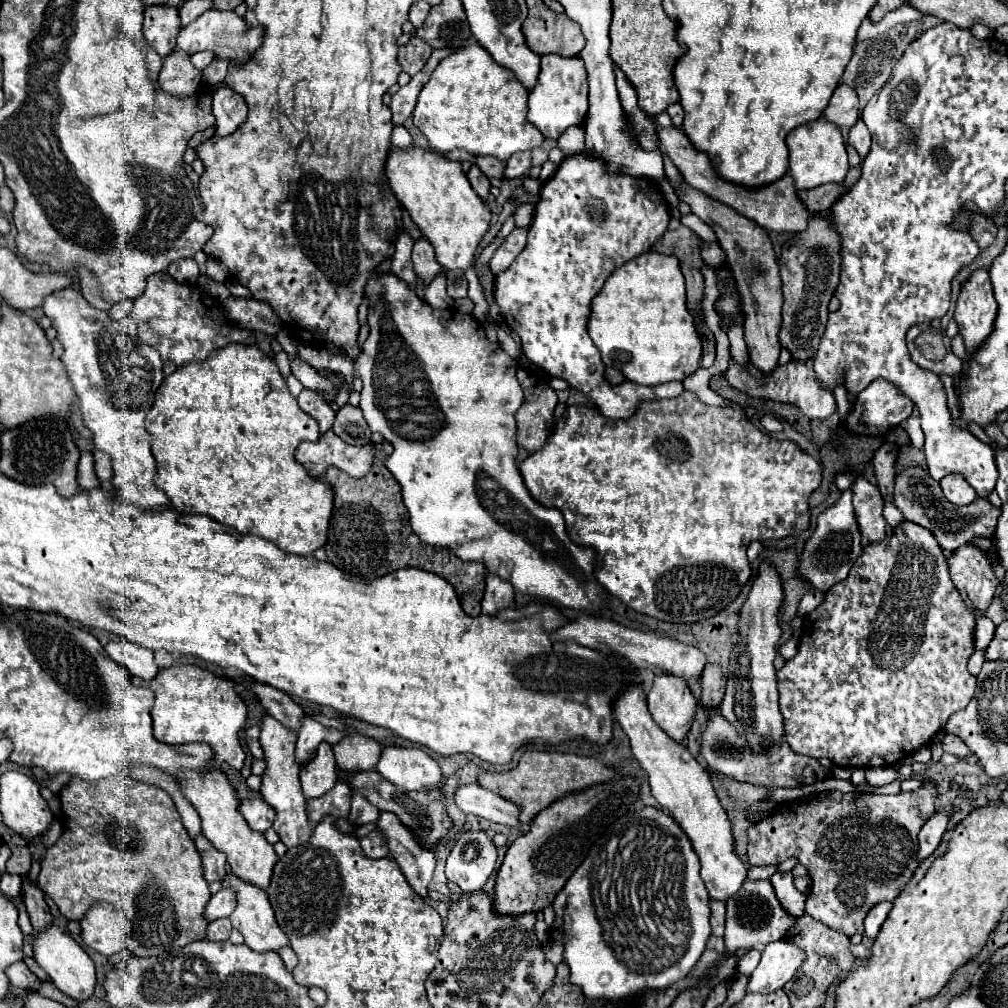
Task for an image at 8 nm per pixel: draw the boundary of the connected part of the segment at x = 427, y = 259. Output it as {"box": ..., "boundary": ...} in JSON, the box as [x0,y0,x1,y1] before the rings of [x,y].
{"box":[413,238,441,286],"boundary":[[[425,238],[417,240],[413,246],[413,264],[415,274],[423,280],[423,286],[429,286],[429,282],[441,272],[441,264],[435,258],[435,248]]]}

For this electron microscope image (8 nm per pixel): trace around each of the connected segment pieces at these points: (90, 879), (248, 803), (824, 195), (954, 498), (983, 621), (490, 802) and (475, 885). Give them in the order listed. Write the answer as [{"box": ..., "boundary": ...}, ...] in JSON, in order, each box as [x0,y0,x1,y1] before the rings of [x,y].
[{"box":[39,776,211,956],"boundary":[[[129,776],[103,778],[87,782],[73,778],[59,794],[65,818],[63,836],[47,850],[41,862],[39,888],[51,896],[67,920],[81,920],[85,910],[97,902],[111,902],[117,910],[123,910],[125,918],[133,926],[133,934],[125,938],[125,948],[133,956],[163,956],[171,948],[183,948],[189,942],[205,940],[209,920],[205,918],[205,906],[211,898],[209,884],[203,878],[201,854],[195,848],[193,838],[187,834],[179,812],[171,796]]]},{"box":[239,798,275,832],"boundary":[[[263,798],[241,800],[239,802],[239,812],[255,832],[265,832],[267,828],[273,826],[273,820],[275,820],[273,806],[269,806]]]},{"box":[799,184,849,214],"boundary":[[[823,184],[813,190],[805,190],[805,192],[801,190],[799,198],[813,214],[821,214],[821,212],[827,212],[847,190],[849,188],[843,184]]]},{"box":[939,474,977,506],"boundary":[[[959,474],[955,476],[947,476],[945,480],[941,480],[939,482],[941,484],[941,490],[943,490],[943,494],[945,494],[945,498],[949,500],[949,502],[953,502],[953,504],[957,504],[957,506],[961,506],[961,504],[969,504],[969,502],[973,502],[975,498],[977,498],[977,494],[975,494],[975,490],[965,482],[965,478],[961,478]]]},{"box":[973,616,995,650],"boundary":[[[977,616],[975,618],[975,628],[973,628],[973,646],[975,646],[975,650],[983,650],[991,642],[993,634],[995,634],[995,624],[985,616]]]},{"box":[455,784,519,828],"boundary":[[[469,784],[469,786],[459,786],[457,796],[455,796],[457,806],[463,812],[475,814],[479,818],[497,822],[497,824],[507,824],[511,828],[519,828],[519,808],[511,800],[479,786],[479,784]]]},{"box":[445,830,497,894],"boundary":[[[483,830],[463,832],[447,858],[445,874],[461,888],[463,894],[471,894],[485,886],[495,864],[497,848],[491,836]]]}]

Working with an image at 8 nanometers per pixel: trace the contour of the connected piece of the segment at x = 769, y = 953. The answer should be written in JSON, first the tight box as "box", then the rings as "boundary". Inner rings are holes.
{"box":[747,940,805,994],"boundary":[[[785,940],[771,942],[769,946],[763,948],[761,962],[749,976],[747,990],[769,994],[783,988],[785,982],[793,978],[803,960],[805,954],[801,954],[801,950],[797,950],[797,946],[793,946],[791,942]]]}

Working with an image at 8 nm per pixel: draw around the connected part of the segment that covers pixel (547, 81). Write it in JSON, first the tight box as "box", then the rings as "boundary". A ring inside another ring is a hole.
{"box":[527,54,589,140],"boundary":[[[559,54],[541,56],[541,74],[537,86],[529,94],[529,112],[527,120],[537,126],[545,138],[557,140],[569,126],[581,126],[585,122],[587,104],[589,104],[589,86],[587,72],[581,58],[563,58]]]}

